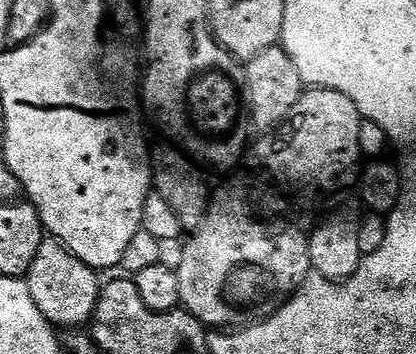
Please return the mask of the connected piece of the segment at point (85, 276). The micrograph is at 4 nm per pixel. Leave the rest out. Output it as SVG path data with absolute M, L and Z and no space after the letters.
M46 238L38 246L38 258L34 258L26 279L34 306L42 310L49 324L60 330L80 330L91 321L100 297L102 280L96 276L97 269L86 266L59 240Z

